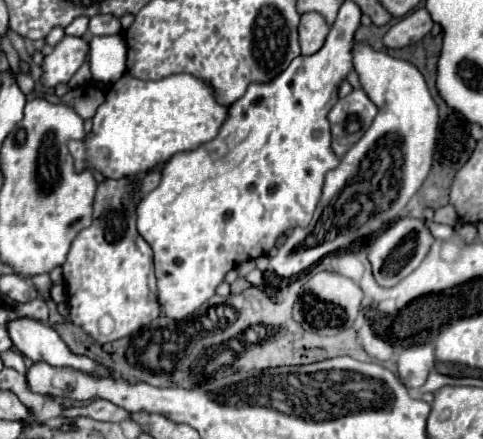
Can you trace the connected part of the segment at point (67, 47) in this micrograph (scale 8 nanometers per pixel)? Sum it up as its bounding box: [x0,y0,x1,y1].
[40,36,88,88]

